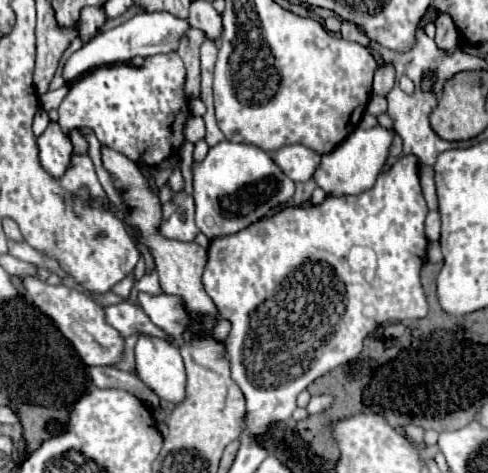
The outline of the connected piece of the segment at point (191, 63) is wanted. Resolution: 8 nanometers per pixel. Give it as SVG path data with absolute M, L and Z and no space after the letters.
M190 28L180 40L177 53L186 68L186 82L184 82L184 96L186 100L198 98L200 94L200 44L206 40L204 32Z

